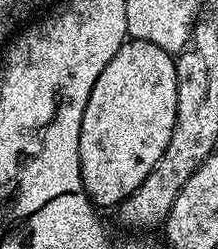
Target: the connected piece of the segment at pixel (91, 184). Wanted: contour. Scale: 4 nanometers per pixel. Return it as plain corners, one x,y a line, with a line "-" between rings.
126,39
121,49
103,66
103,74
95,78
95,86
81,109
81,181
89,199
98,209
116,209
155,170
155,162
163,158
171,130
175,130
177,117
177,66
174,57
151,42

